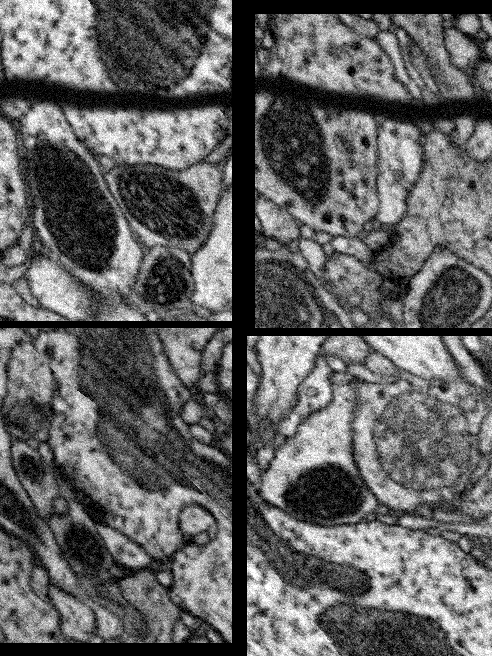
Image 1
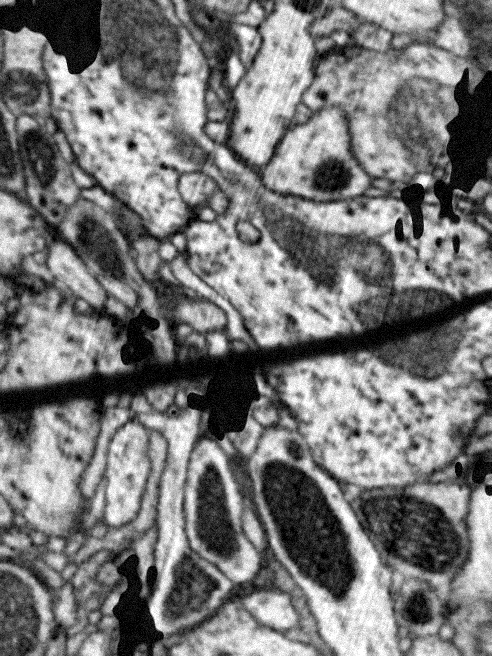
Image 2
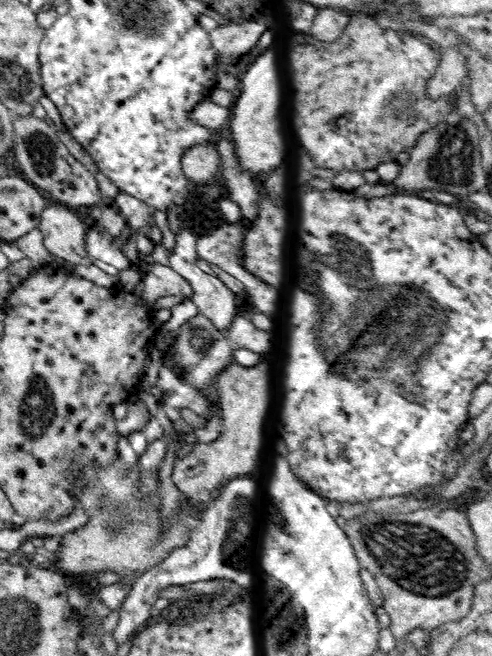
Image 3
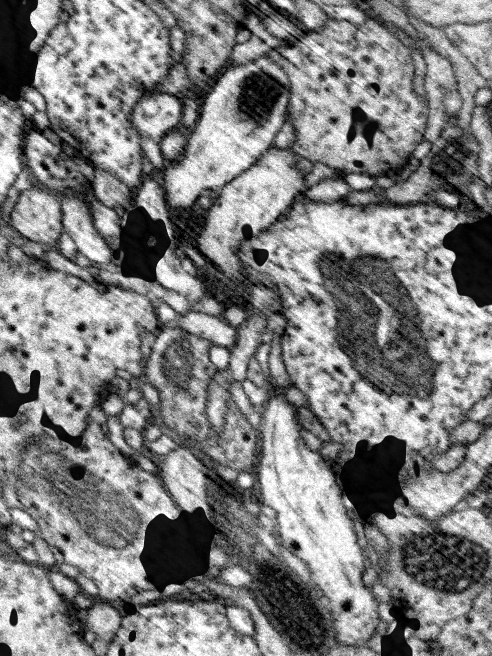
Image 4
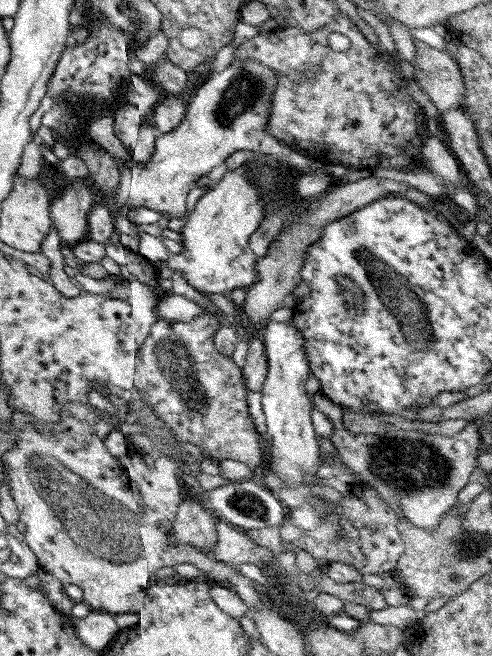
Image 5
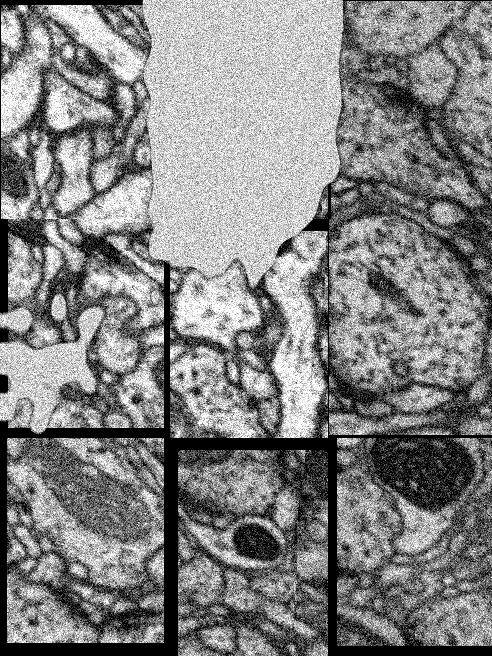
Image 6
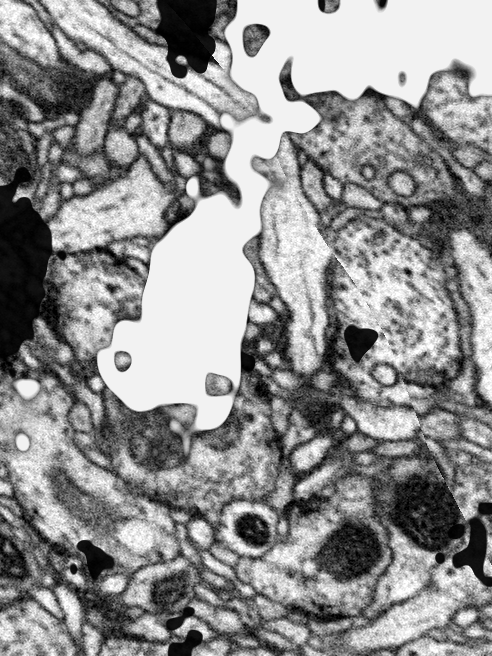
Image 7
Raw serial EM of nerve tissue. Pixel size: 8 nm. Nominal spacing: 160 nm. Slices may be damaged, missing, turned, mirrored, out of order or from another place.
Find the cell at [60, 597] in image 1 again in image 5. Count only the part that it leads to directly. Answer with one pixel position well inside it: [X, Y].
[26, 221]

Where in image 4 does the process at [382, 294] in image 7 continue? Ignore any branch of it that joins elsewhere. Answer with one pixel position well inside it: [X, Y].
[395, 370]

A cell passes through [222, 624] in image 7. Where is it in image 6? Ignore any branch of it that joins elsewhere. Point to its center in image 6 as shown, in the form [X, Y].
[252, 645]

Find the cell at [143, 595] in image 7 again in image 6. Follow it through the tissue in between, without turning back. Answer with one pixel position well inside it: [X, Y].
[199, 583]

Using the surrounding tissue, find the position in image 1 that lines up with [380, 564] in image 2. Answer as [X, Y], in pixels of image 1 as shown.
[135, 241]

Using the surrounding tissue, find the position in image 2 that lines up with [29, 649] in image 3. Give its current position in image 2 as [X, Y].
[17, 639]

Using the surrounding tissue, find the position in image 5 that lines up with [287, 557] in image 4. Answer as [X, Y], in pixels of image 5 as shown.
[286, 541]

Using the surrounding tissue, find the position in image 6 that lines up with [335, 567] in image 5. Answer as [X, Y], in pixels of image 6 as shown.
[345, 560]

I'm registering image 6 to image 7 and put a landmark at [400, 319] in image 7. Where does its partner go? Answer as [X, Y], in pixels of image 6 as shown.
[409, 319]

